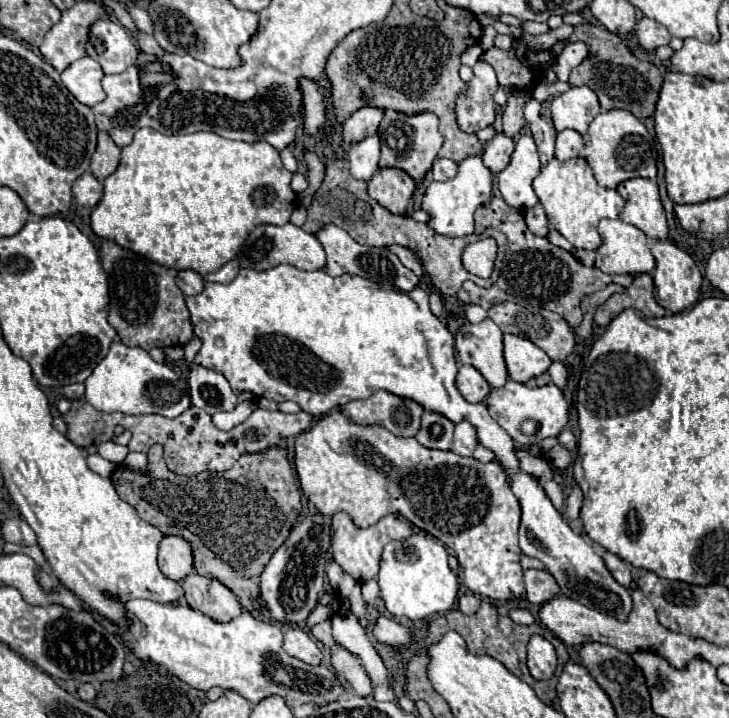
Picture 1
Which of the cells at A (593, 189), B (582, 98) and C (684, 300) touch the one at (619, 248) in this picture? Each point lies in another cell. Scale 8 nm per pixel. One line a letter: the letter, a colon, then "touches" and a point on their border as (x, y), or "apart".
A: touches (598, 231)
B: apart
C: touches (653, 257)

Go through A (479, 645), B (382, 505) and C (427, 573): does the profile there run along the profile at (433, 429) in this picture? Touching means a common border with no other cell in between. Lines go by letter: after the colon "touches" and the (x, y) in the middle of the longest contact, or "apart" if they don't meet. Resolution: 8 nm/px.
A: apart
B: touches (430, 448)
C: apart

